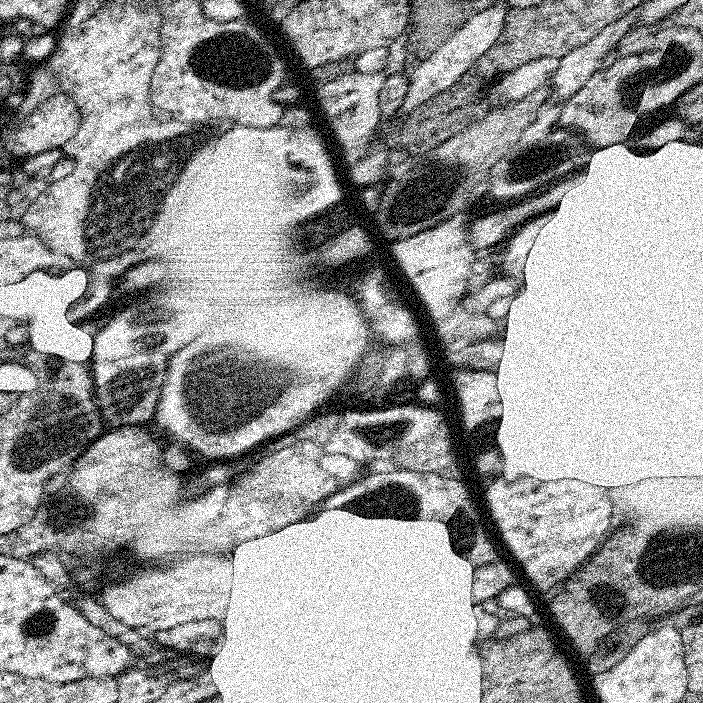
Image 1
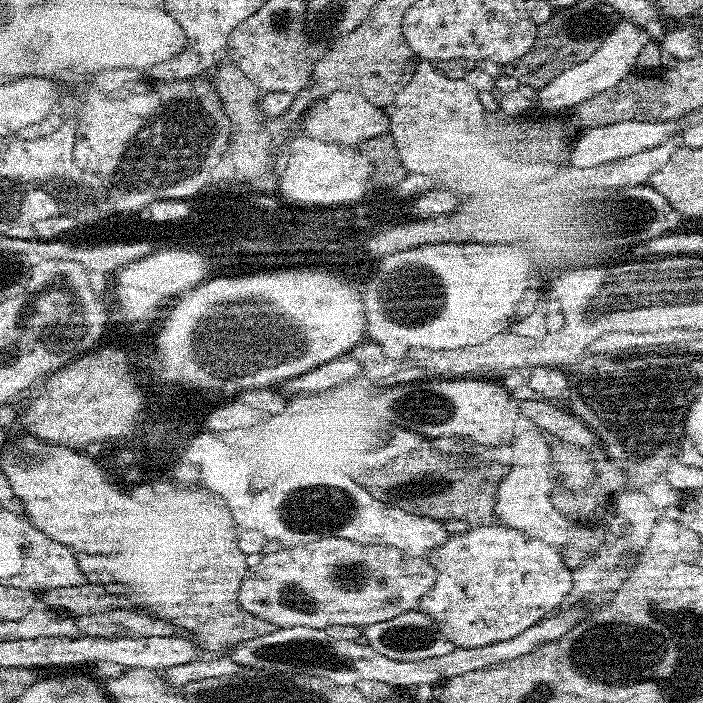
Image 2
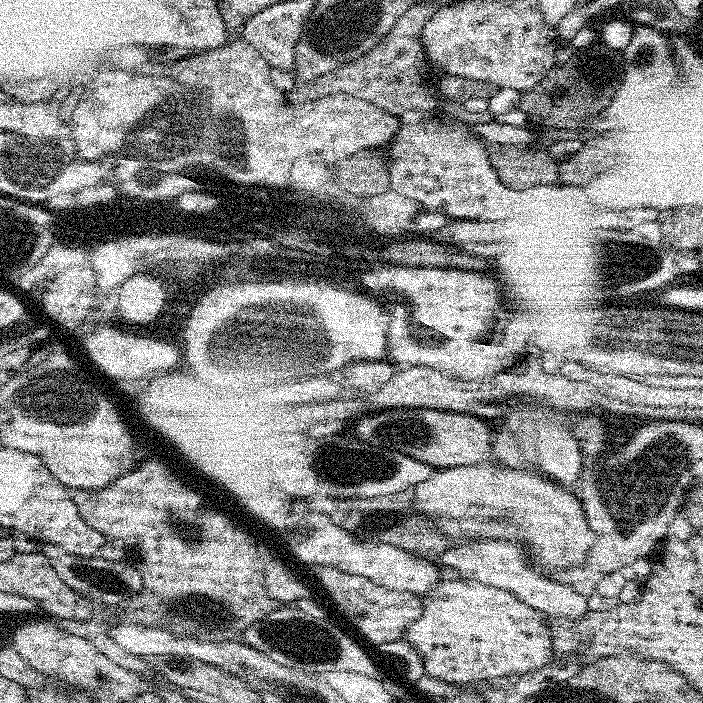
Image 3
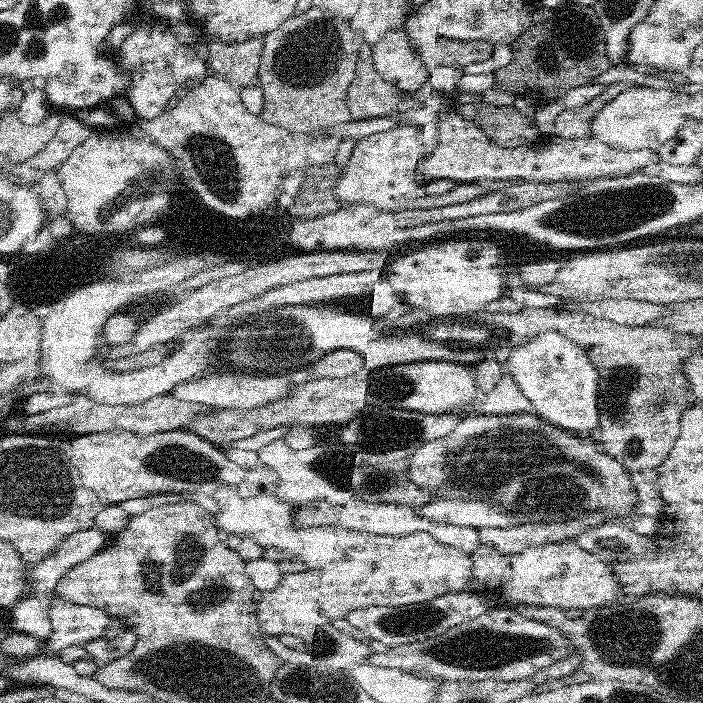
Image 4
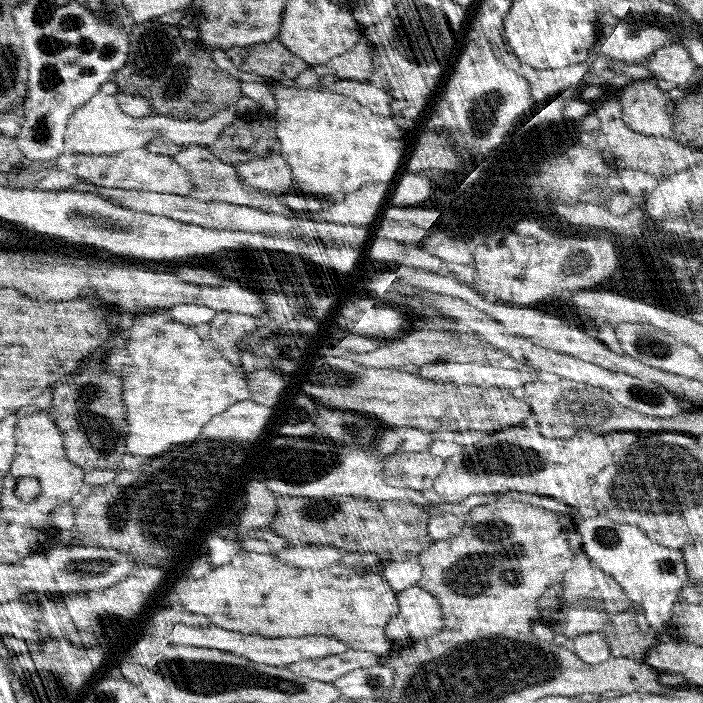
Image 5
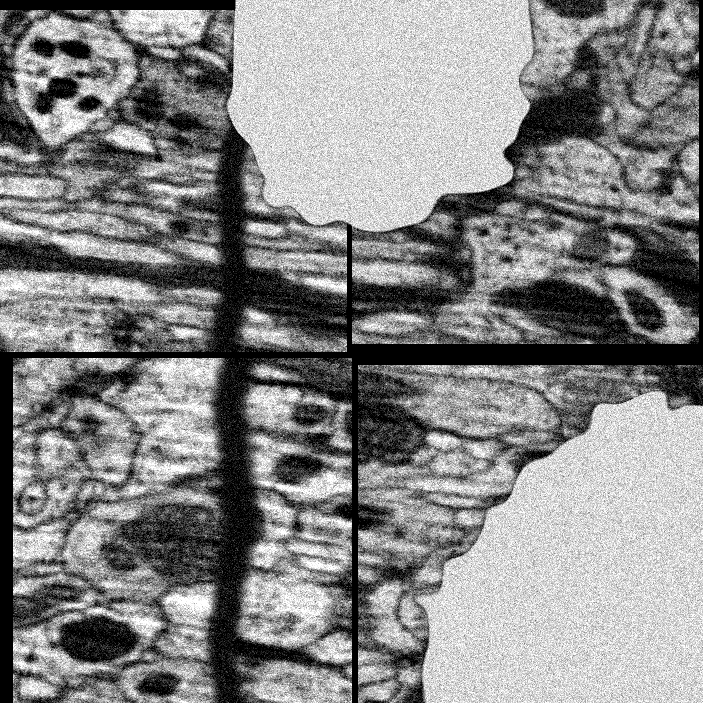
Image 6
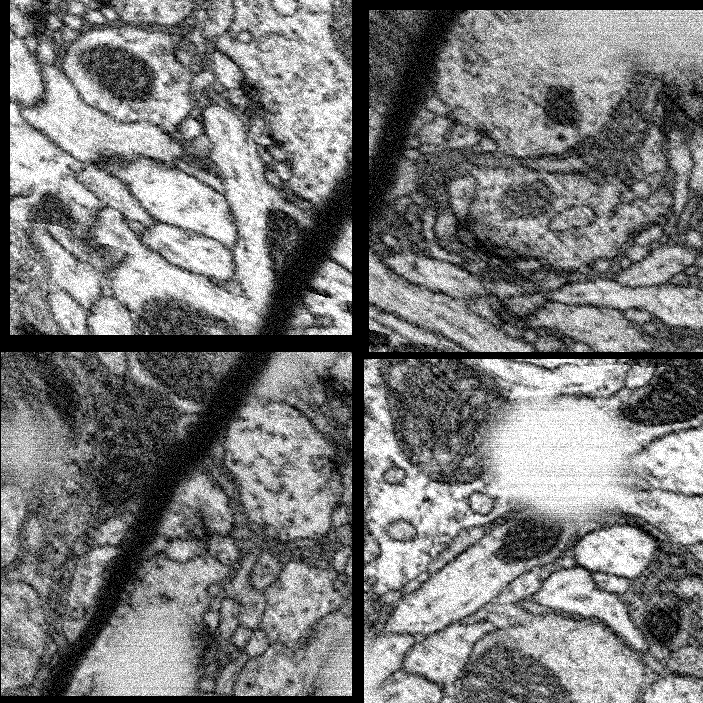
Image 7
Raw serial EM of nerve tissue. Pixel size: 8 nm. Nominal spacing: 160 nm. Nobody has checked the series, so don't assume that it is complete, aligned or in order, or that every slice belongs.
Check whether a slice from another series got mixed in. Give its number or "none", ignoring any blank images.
7

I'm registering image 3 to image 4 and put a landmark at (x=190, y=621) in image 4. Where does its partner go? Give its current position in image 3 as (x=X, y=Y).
(x=195, y=561)

